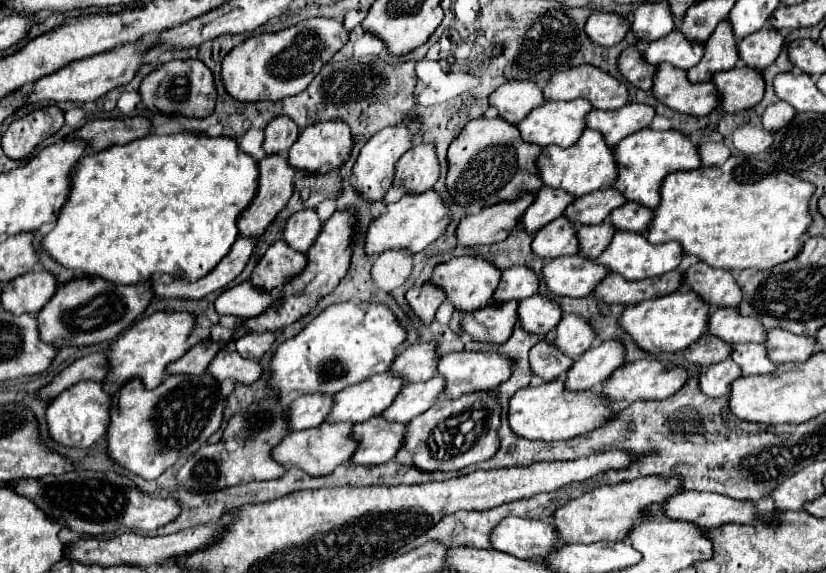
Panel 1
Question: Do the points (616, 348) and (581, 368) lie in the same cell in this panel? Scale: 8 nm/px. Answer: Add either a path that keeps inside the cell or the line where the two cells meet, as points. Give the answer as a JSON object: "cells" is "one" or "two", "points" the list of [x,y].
{"cells":"one","points":[[596,373]]}

